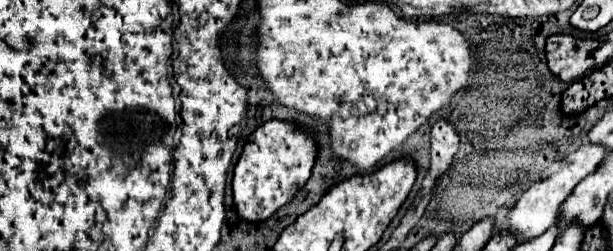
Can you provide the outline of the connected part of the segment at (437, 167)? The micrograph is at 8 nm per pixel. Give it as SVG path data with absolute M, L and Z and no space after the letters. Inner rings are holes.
M439 118L431 130L431 168L427 178L423 180L425 184L425 194L429 188L435 186L435 180L451 166L455 154L459 152L461 138L453 124L445 118Z

